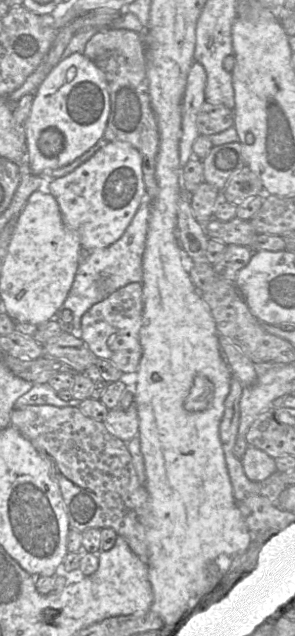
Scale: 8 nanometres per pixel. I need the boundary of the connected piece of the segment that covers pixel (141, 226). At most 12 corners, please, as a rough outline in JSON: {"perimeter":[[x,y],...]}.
{"perimeter":[[151,201],[123,235],[79,264],[63,310],[74,328],[93,305],[142,283]]}

